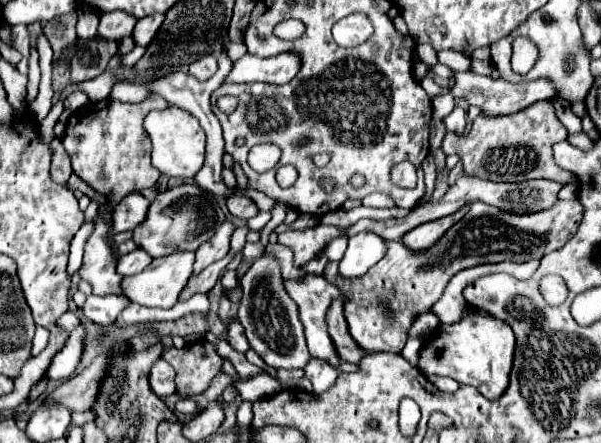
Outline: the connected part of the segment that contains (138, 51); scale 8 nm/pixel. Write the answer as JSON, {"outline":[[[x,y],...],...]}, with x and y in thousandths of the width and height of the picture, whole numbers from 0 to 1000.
{"outline":[[[226,104],[216,122],[210,122],[206,131],[203,131],[203,140],[200,140],[200,149],[206,149],[206,153],[216,153],[216,149],[223,149],[236,126],[240,126],[240,117],[243,117],[243,108],[233,108],[233,104]]]}

